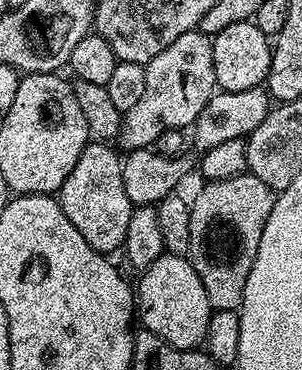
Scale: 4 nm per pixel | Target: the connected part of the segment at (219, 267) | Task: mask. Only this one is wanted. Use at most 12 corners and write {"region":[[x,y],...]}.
{"region":[[250,174],[190,201],[187,256],[238,313],[277,194]]}

